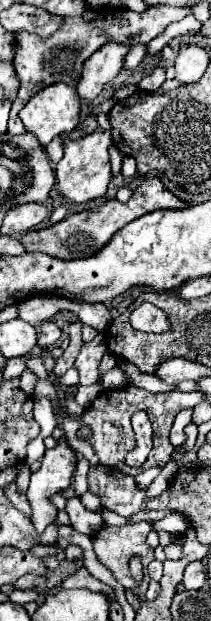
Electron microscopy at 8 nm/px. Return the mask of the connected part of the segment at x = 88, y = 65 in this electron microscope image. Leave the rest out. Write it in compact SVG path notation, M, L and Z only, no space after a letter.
M106 44L84 62L82 74L76 80L76 94L82 102L90 104L104 86L116 78L126 52L128 48L124 48L124 44Z

